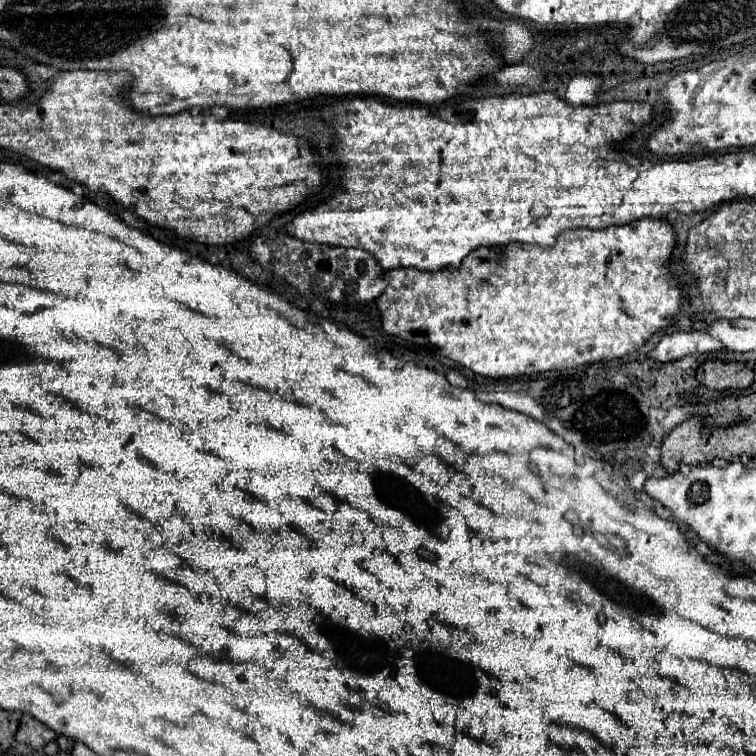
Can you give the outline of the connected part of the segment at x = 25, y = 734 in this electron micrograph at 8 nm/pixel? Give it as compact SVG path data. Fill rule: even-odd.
M24 714L22 720L20 720L20 728L16 732L16 740L20 744L26 744L26 746L32 746L34 750L46 746L48 742L56 740L56 734L46 728L44 724L40 724L36 718L32 718L30 714Z

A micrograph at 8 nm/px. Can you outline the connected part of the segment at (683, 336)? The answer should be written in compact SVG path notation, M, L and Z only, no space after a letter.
M674 332L656 344L656 348L650 352L650 358L658 362L672 362L688 354L718 352L722 348L724 346L720 346L720 340L712 338L708 332Z

